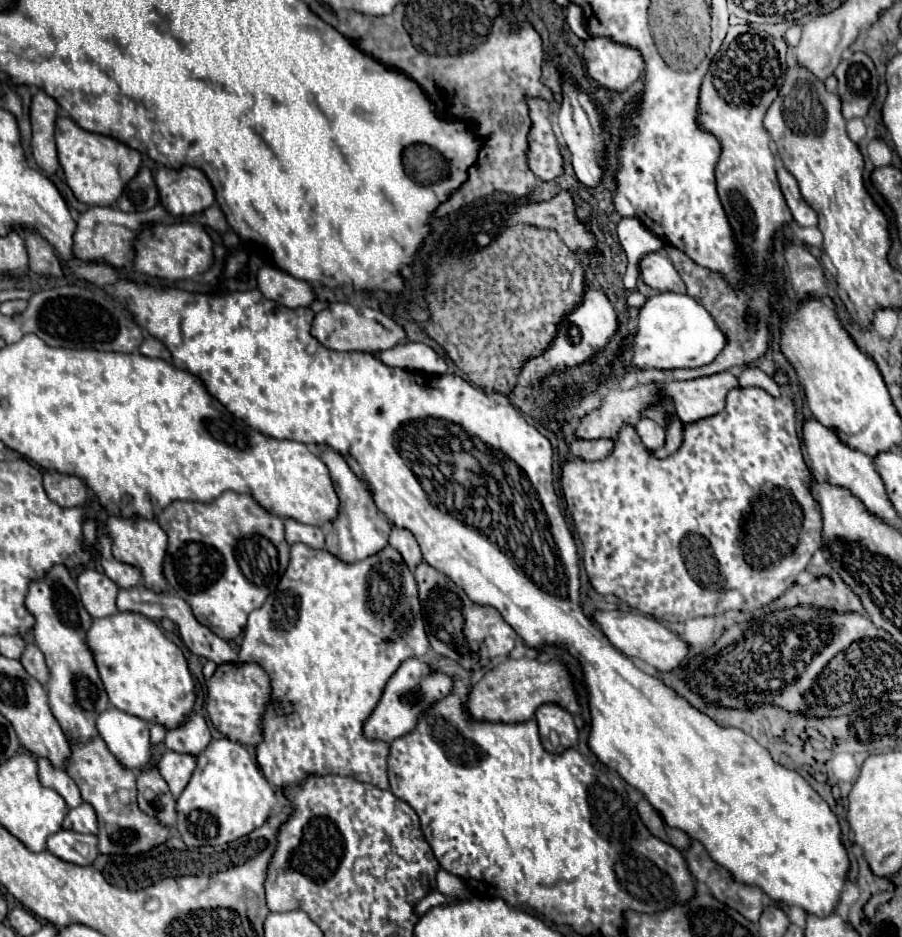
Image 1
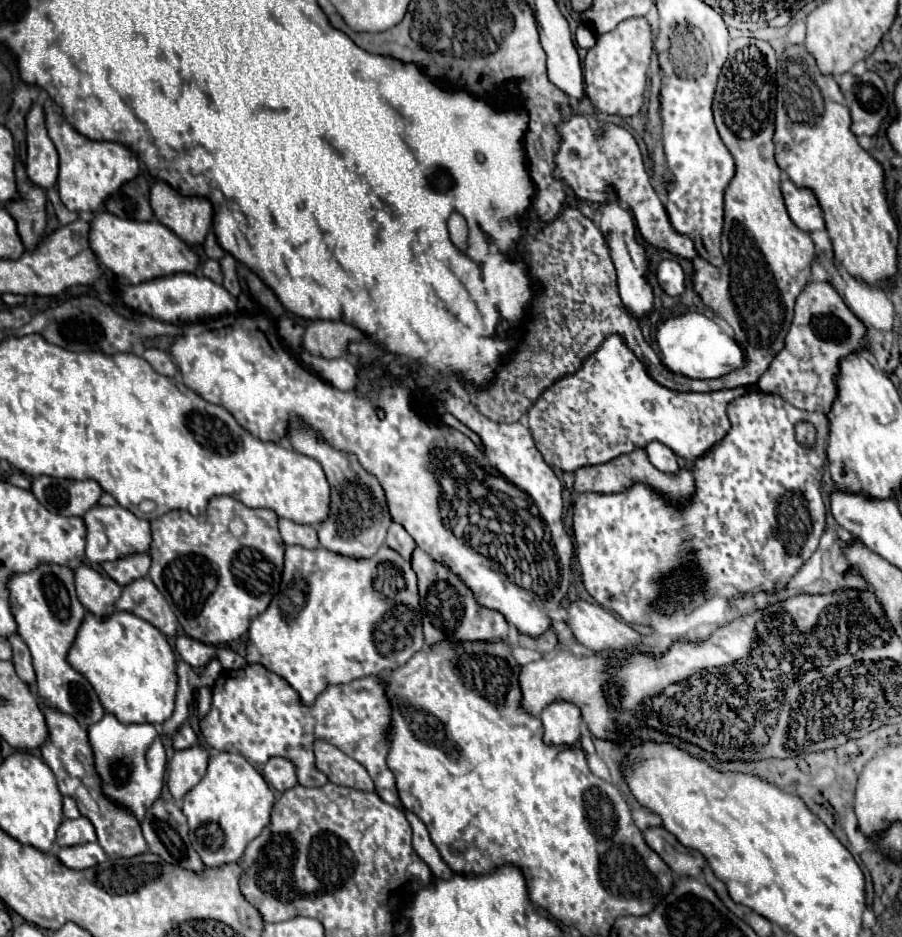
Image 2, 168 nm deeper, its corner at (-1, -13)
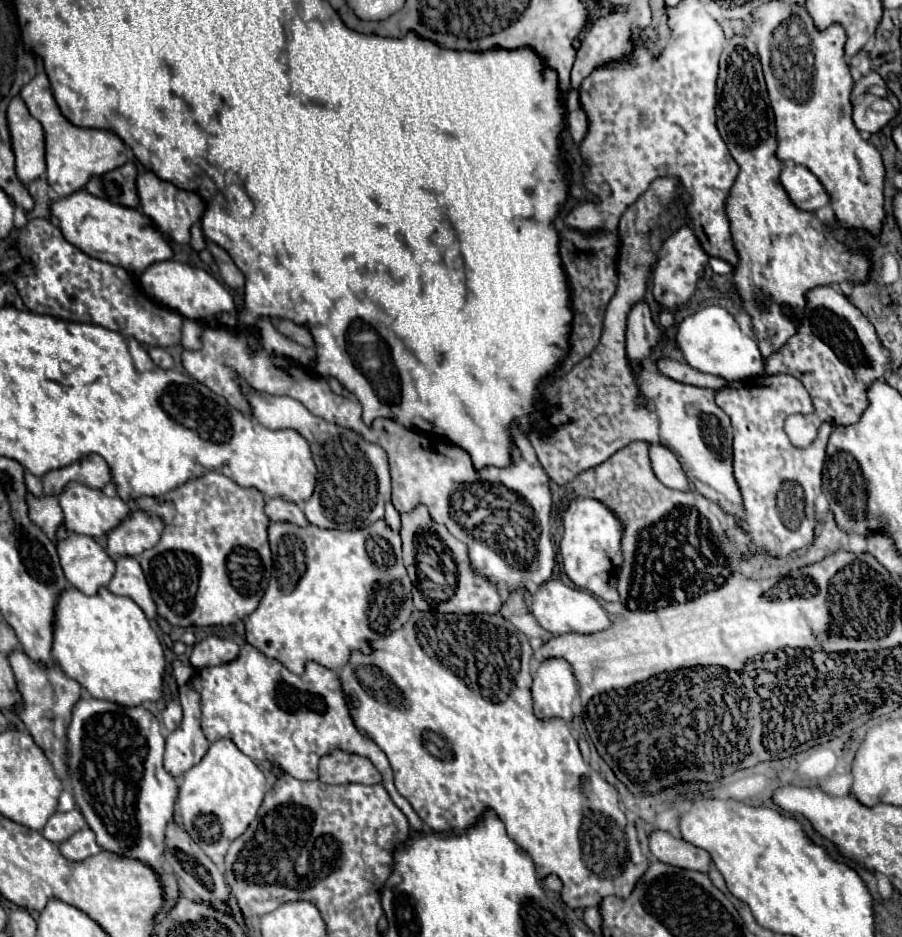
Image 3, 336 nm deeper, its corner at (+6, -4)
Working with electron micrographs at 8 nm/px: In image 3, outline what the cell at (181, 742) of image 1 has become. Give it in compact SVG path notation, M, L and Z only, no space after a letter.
M171 701L171 703L165 707L165 711L161 713L161 717L163 717L165 729L167 729L167 731L175 731L175 729L179 727L181 719L183 719L183 715L181 715L181 705L179 705L177 701Z

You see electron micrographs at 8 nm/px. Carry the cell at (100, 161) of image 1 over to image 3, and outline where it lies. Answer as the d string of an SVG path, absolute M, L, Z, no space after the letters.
M39 71L21 89L21 97L23 97L25 105L29 107L31 115L43 125L45 147L47 147L47 153L45 153L45 157L47 157L47 181L53 187L53 191L59 193L61 197L67 197L75 191L81 191L91 177L105 175L105 173L121 167L123 163L127 163L129 149L115 133L105 131L105 129L75 127L63 117L63 113L59 111L59 107L53 99L45 71Z

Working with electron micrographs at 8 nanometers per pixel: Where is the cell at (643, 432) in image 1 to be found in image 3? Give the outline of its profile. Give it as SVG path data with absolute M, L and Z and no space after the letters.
M649 445L649 459L653 465L653 471L661 483L665 483L671 489L689 489L687 475L683 473L677 457L663 445Z

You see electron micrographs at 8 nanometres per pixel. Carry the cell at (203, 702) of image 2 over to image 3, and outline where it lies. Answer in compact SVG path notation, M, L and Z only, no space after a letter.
M187 681L179 689L179 695L181 695L181 707L183 707L183 721L179 729L175 729L167 737L165 759L163 759L165 769L175 779L181 777L193 765L197 765L209 749L209 741L205 739L199 725L201 723L199 691L191 685L191 681Z

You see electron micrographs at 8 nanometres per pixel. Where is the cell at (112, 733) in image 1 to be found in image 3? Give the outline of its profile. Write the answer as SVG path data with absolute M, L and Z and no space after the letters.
M79 699L75 709L73 709L73 719L67 729L67 739L69 739L69 779L67 785L73 791L73 797L87 819L89 827L97 835L97 841L103 849L113 851L117 855L125 857L135 857L141 859L143 863L151 865L163 879L167 903L165 907L157 913L157 921L161 921L169 909L175 903L175 897L179 893L179 883L177 877L167 871L163 865L163 837L165 837L165 825L167 821L173 819L173 803L177 797L177 785L175 779L163 769L163 747L165 739L161 735L159 721L155 715L145 711L143 707L121 707L109 701L101 699Z

